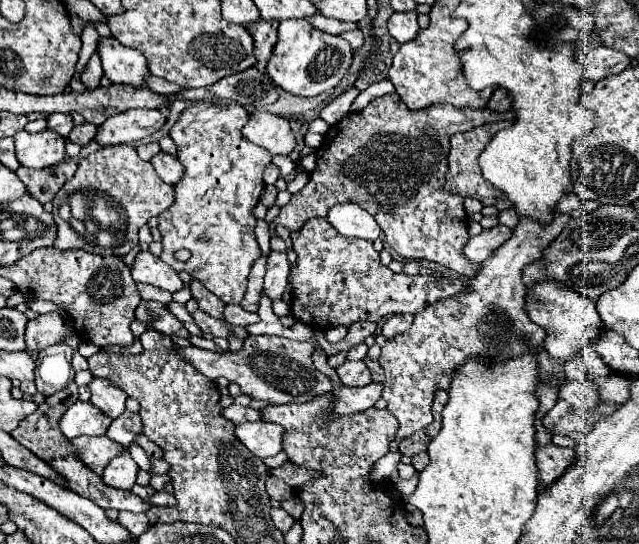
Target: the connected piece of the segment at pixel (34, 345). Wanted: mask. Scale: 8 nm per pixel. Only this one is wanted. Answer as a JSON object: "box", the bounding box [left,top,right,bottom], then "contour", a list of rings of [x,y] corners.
{"box":[25,313,79,353],"contour":[[[45,313],[45,315],[39,315],[37,319],[27,321],[25,341],[27,341],[29,353],[39,353],[41,349],[57,343],[67,343],[71,347],[79,343],[77,335],[69,331],[69,327],[65,325],[59,313]]]}

